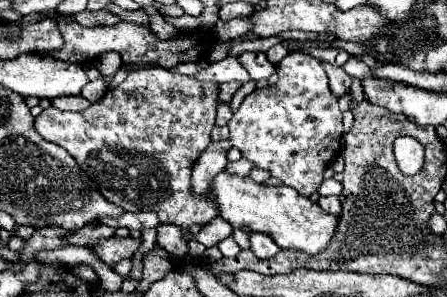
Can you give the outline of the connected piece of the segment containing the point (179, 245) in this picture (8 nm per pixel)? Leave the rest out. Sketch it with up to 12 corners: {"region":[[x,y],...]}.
{"region":[[160,223],[158,243],[176,257],[188,255],[178,225]]}

